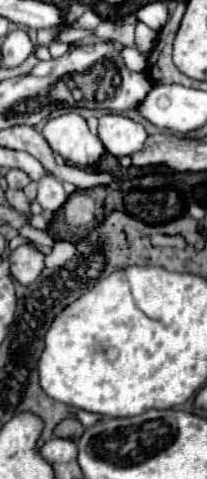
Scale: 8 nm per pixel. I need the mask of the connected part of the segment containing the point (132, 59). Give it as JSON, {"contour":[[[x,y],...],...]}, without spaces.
{"contour":[[[123,47],[119,53],[123,55],[123,61],[125,61],[125,67],[127,67],[127,69],[137,71],[137,73],[145,71],[145,67],[147,67],[147,57],[145,57],[145,55],[141,55],[137,49]]]}

